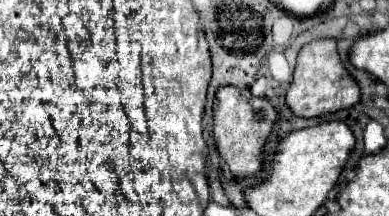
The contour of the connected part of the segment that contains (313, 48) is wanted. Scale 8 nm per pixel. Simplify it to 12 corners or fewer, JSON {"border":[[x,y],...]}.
{"border":[[336,39],[298,53],[286,103],[320,117],[360,103]]}

